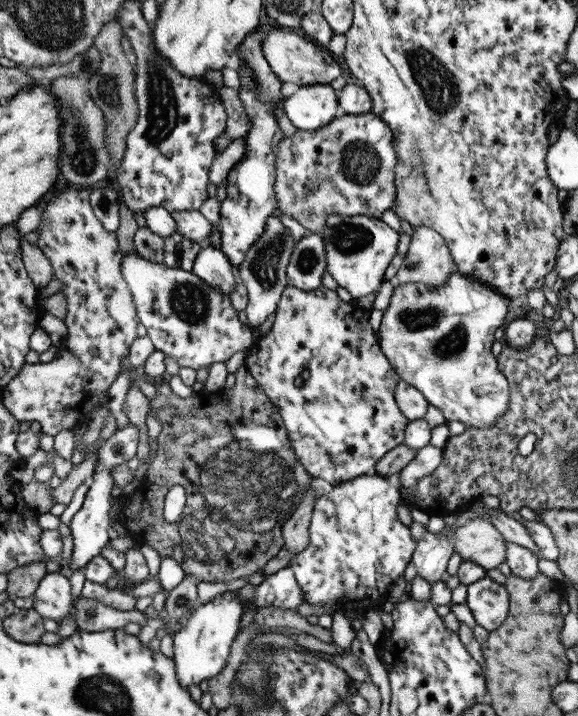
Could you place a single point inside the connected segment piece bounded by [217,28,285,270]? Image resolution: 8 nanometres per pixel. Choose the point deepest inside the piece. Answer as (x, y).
(250, 199)

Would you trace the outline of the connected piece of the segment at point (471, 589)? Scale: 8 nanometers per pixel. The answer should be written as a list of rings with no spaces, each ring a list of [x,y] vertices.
[[[488,575],[468,585],[466,605],[477,624],[488,632],[497,630],[508,618],[509,594],[503,584]]]

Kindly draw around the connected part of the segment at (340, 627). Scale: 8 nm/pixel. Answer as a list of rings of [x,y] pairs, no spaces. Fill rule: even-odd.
[[[372,473],[347,480],[336,485],[332,492],[315,501],[309,529],[310,543],[289,562],[297,583],[304,592],[304,603],[312,606],[332,606],[332,637],[334,644],[343,650],[350,649],[357,632],[352,627],[352,614],[357,617],[368,610],[381,611],[388,602],[388,588],[405,574],[413,558],[417,542],[411,531],[398,519],[397,508],[401,505],[399,487],[394,479]]]

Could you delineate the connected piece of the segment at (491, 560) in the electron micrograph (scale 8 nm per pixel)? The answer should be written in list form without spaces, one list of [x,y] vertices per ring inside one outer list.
[[[471,519],[456,530],[452,545],[463,561],[470,560],[486,571],[506,561],[506,544],[502,534],[490,521]]]

